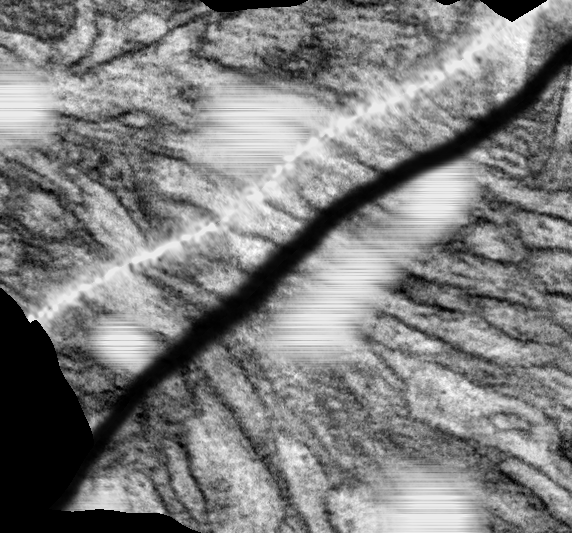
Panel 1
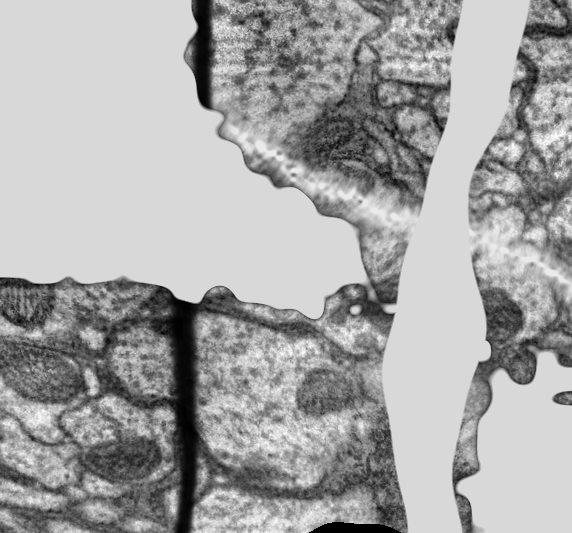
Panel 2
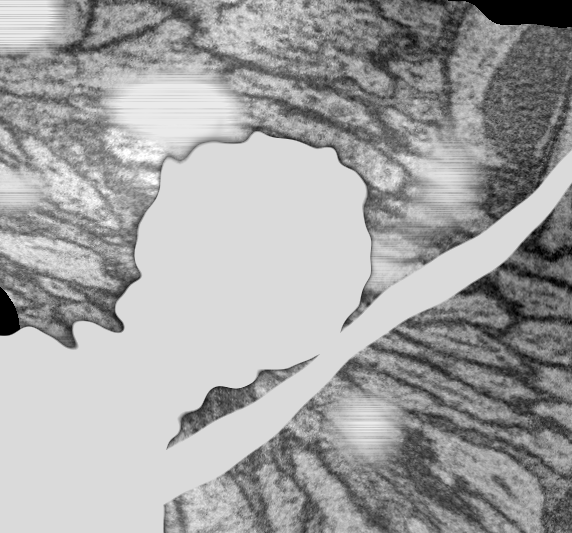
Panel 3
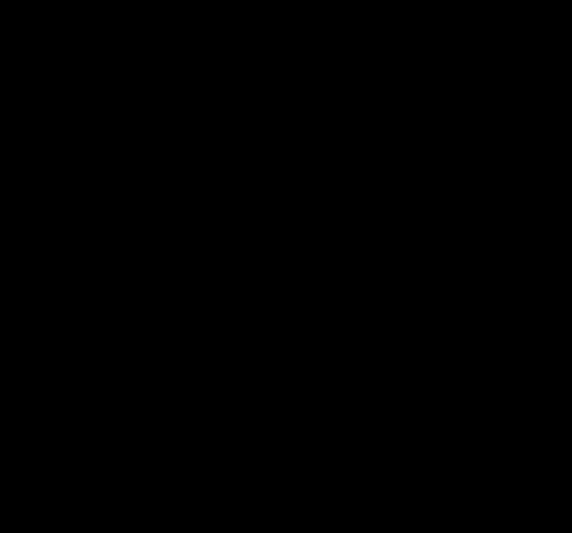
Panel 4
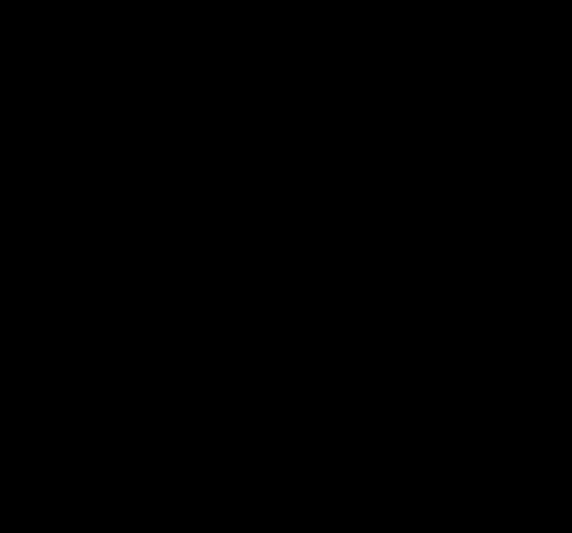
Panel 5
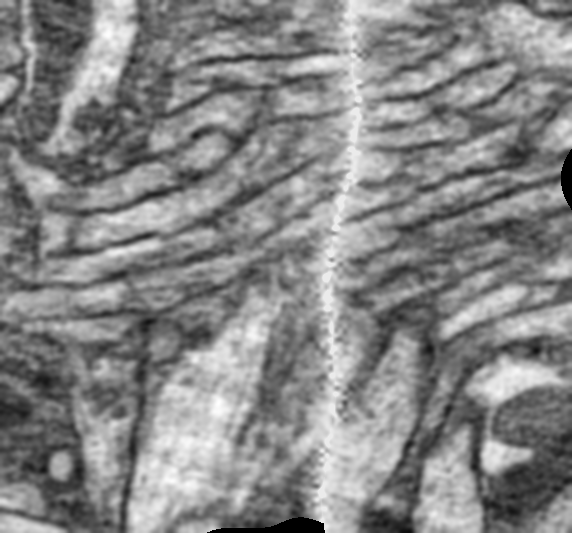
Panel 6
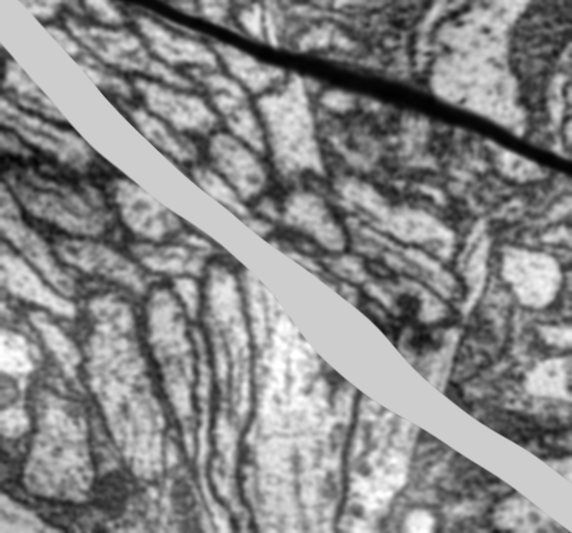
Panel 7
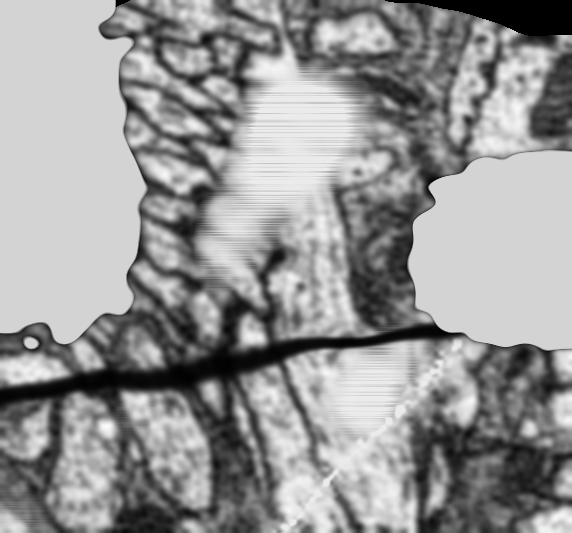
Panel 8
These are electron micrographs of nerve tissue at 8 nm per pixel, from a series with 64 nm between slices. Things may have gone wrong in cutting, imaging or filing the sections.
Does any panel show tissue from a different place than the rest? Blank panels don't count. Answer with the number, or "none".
2

